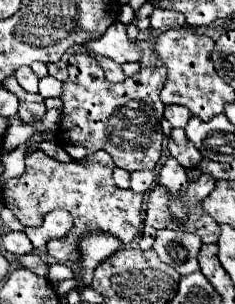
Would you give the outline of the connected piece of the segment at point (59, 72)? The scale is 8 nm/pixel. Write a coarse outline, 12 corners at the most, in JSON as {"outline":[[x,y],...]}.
{"outline":[[66,57],[60,63],[48,65],[48,71],[58,81],[66,81]]}

